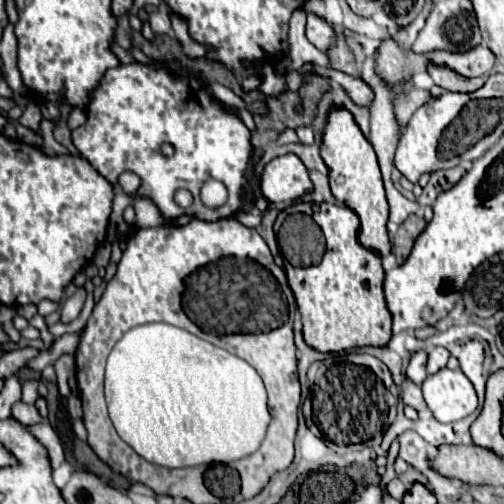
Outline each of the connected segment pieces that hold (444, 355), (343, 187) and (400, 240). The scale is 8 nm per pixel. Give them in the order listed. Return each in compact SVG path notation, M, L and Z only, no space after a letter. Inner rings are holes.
M441 346L431 348L431 350L429 350L429 360L427 360L427 374L435 374L437 370L445 368L449 356L451 356L451 354L449 354L447 348L441 348Z
M333 106L327 114L327 124L321 136L321 158L329 168L329 186L335 200L349 206L359 216L359 242L379 256L387 256L391 252L391 240L385 228L389 206L381 182L377 156L373 146L359 130L353 114L343 106Z
M409 216L397 230L393 238L393 254L397 256L397 264L403 264L413 248L415 238L425 230L425 220L419 216Z

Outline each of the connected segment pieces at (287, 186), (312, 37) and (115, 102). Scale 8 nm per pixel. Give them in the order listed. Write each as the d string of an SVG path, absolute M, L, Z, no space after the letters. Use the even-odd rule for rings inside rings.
M295 154L271 160L261 176L261 192L273 204L289 204L313 192L313 182L305 164Z
M313 14L307 16L305 36L307 36L307 40L309 40L313 46L317 46L321 52L325 52L327 48L331 48L331 44L333 44L333 28L331 28L325 20L321 20L321 18L313 16Z
M155 60L153 64L141 64L141 62L129 62L129 64L119 64L115 68L109 68L103 78L99 80L97 88L91 92L91 100L85 106L87 120L79 128L71 132L71 142L73 146L81 152L81 156L113 186L119 188L119 176L123 172L135 172L141 178L141 186L133 196L143 196L149 198L159 212L165 218L177 218L181 214L189 214L197 220L207 220L207 222L217 222L229 216L235 216L241 212L243 200L245 200L245 190L249 186L247 178L247 166L251 160L251 132L245 126L245 122L239 118L239 114L227 110L217 98L213 98L207 92L205 82L201 80L199 72L187 72L187 74L177 74L165 68L163 62ZM153 136L159 136L159 142L153 142ZM163 144L171 144L175 154L171 158L161 154ZM209 178L221 180L227 190L229 190L229 200L225 206L217 210L209 210L203 206L199 198L199 188L203 182ZM179 188L187 188L195 200L189 208L179 208L173 200L173 194Z

